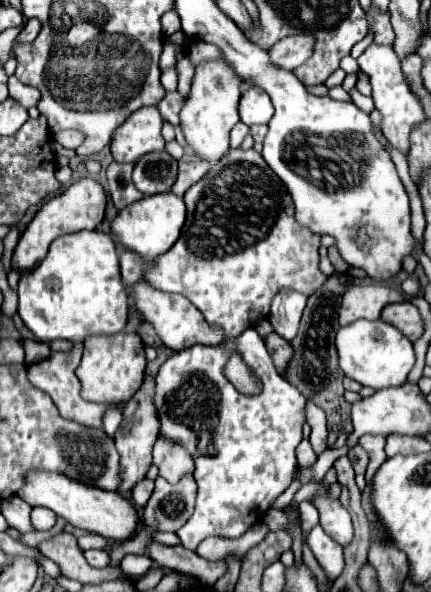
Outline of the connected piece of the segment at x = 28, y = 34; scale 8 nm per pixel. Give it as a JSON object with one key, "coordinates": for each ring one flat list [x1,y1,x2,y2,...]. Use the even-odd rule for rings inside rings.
{"coordinates":[[29,19,27,23,25,23,25,27,23,27,23,31,19,33,19,41,21,43,29,43,29,41,33,41,37,35,39,35,39,31,41,31,41,25,39,25,39,19]]}

